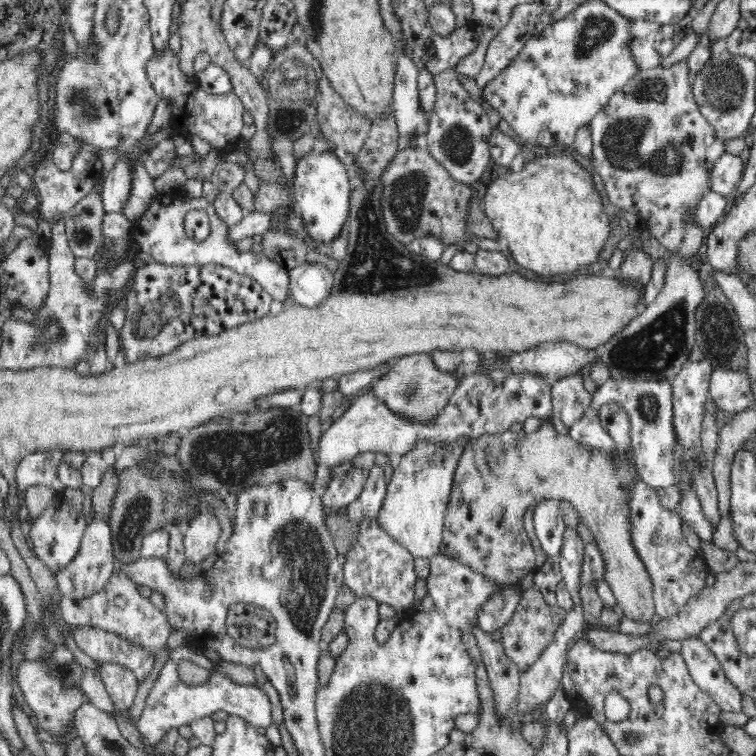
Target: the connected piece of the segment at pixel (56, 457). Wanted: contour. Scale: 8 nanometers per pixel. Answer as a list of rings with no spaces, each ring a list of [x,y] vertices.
[[[60,448],[34,451],[24,455],[15,468],[15,485],[20,490],[44,485],[57,491],[65,491],[66,486],[57,475],[57,468],[62,462],[62,458]]]

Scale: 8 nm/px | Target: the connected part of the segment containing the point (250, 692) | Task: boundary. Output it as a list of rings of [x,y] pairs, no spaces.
[[[188,644],[176,647],[169,654],[165,665],[159,670],[159,675],[146,698],[144,710],[138,722],[136,722],[136,728],[140,731],[145,744],[158,746],[162,742],[161,738],[170,728],[188,726],[191,722],[194,722],[194,719],[211,717],[218,710],[224,710],[230,715],[240,716],[261,731],[273,724],[270,701],[268,701],[268,696],[262,689],[256,685],[234,683],[220,672],[212,672],[210,680],[200,684],[200,686],[188,686],[180,680],[178,670],[176,670],[180,660],[190,660],[190,662],[194,662],[194,664],[212,672],[212,660],[202,654],[196,654],[189,649]]]

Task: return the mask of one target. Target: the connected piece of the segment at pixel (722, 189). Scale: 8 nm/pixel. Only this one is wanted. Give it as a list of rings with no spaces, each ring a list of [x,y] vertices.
[[[724,153],[712,167],[709,188],[725,197],[731,195],[742,178],[744,168],[739,156]]]

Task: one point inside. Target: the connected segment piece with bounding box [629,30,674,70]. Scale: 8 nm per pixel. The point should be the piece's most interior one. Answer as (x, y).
(645, 55)

